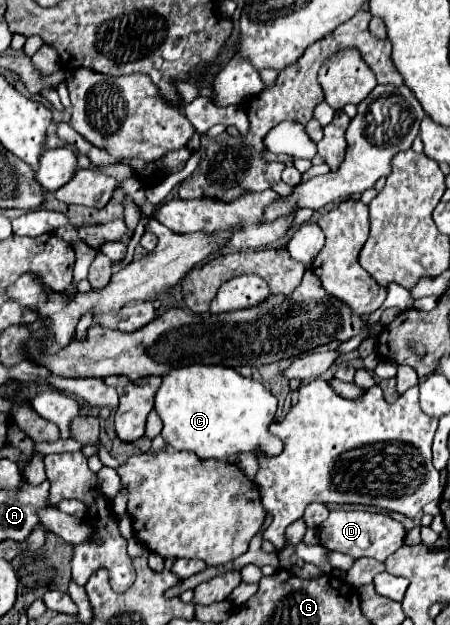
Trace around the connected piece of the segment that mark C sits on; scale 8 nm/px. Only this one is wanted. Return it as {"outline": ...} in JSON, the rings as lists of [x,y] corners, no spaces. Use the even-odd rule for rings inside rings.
{"outline":[[[190,365],[162,377],[156,411],[164,423],[162,437],[176,451],[192,451],[200,459],[234,461],[240,453],[276,457],[282,441],[270,433],[276,417],[276,397],[262,383],[220,365]]]}

